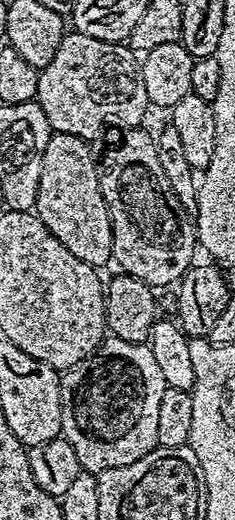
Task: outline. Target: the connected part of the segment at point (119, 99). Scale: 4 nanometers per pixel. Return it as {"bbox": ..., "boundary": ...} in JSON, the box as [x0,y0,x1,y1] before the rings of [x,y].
{"bbox":[35,31,150,139],"boundary":[[[75,31],[65,32],[58,51],[54,51],[54,59],[39,70],[36,88],[35,100],[39,101],[52,132],[92,139],[96,132],[109,127],[137,128],[150,106],[137,62],[132,62],[131,55],[123,44],[90,39],[90,35]]]}

